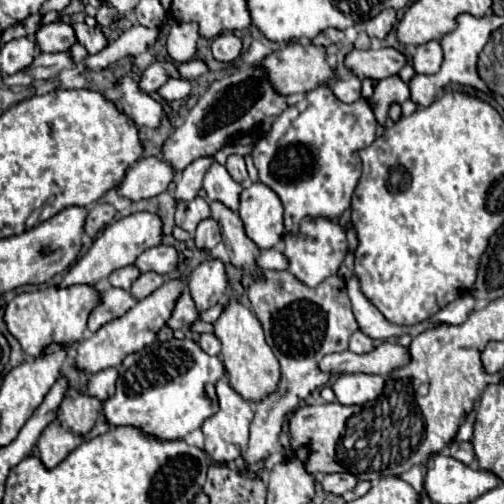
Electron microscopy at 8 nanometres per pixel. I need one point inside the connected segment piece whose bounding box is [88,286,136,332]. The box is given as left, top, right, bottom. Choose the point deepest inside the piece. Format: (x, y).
(115, 302)

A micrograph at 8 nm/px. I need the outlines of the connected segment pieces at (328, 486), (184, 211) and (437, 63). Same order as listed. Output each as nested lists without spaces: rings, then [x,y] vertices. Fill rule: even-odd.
[[[342,472],[342,474],[326,474],[326,478],[322,480],[322,486],[324,486],[326,492],[332,492],[332,494],[342,496],[344,492],[354,490],[356,476],[348,474],[348,472]]]
[[[196,196],[190,202],[178,202],[178,208],[176,208],[176,226],[184,228],[186,232],[194,234],[198,222],[202,222],[206,218],[210,218],[210,204],[208,204],[208,200]]]
[[[436,40],[428,42],[428,44],[422,44],[416,48],[416,54],[412,58],[412,66],[418,74],[436,74],[442,66],[442,60],[444,60],[444,54],[442,54],[442,48]]]

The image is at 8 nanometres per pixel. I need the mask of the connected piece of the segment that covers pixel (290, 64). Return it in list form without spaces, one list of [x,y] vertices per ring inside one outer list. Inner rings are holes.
[[[290,42],[282,50],[272,52],[260,64],[266,68],[268,80],[284,96],[290,96],[290,94],[296,94],[296,92],[310,92],[310,90],[318,88],[320,84],[328,82],[334,76],[334,68],[326,62],[326,48],[324,46],[314,46],[314,44],[304,48],[298,42]]]

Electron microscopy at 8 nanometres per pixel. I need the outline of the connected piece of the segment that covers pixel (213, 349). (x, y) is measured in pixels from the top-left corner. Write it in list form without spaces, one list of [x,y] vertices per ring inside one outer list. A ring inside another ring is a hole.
[[[200,334],[200,348],[210,356],[220,356],[220,340],[214,334]]]

